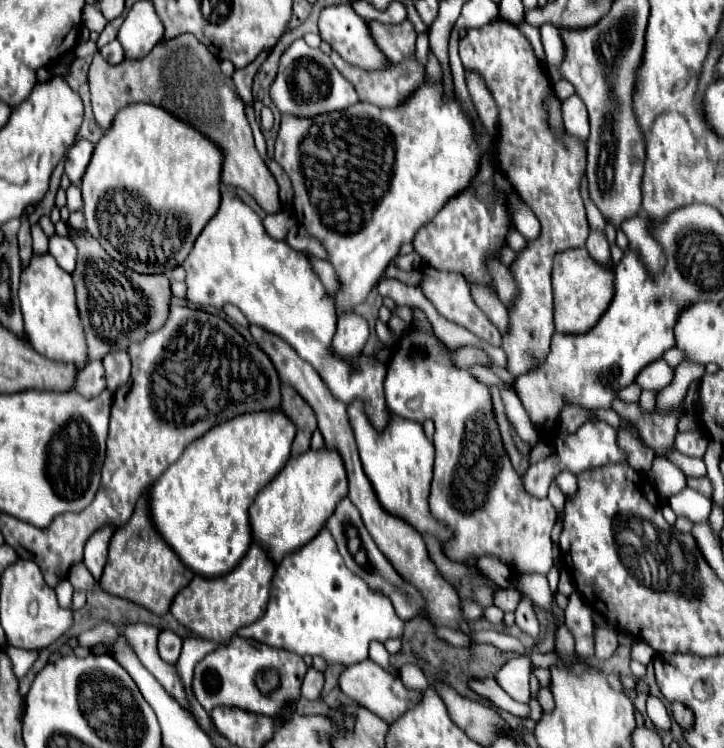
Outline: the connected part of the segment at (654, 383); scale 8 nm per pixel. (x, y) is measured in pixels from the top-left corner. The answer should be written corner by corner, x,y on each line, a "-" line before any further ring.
662,358
656,360
654,364
648,364
640,374
636,384
642,390
652,390
652,392
660,392
662,388
666,388
666,384
670,384
674,376
674,368
670,368

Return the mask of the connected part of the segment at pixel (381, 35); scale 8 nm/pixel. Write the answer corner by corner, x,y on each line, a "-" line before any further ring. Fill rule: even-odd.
408,20
398,26
388,26
382,22
368,22
370,32
378,44
378,48
392,60
402,62
414,56
416,48
416,32

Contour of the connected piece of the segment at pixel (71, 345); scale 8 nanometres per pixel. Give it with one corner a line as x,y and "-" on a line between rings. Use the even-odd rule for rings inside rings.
34,256
30,266
22,272
22,288
20,288
20,308
24,316
24,328
30,344
38,354
72,364
76,370
84,370
88,364
88,348
84,338
84,328
78,316
76,306
76,290
72,278
56,264
56,260
46,256

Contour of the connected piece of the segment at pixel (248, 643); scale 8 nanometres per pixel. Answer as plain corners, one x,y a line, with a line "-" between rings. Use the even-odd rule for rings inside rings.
234,638
228,646
218,648
216,652
210,652
204,656
196,668
194,668
194,680
192,680
192,692
194,698
202,704
206,712
212,712
216,706
232,706
232,708
242,708
252,714
260,716
278,716
280,712
288,712
288,708
300,700
300,686
304,680
308,666
304,664
302,656
282,650
282,648
272,648
254,640
246,638
-
268,670
278,670
280,672
280,690
274,692
272,696
264,696
258,692
254,684
254,676
258,672

